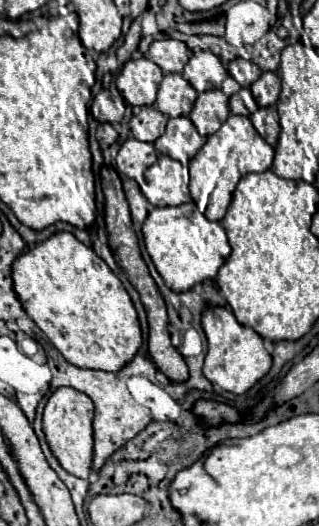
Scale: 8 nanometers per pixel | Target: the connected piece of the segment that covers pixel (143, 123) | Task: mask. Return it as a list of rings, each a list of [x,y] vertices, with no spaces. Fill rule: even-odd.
[[[150,105],[150,107],[142,107],[140,113],[132,117],[130,131],[138,141],[152,143],[162,135],[162,131],[166,131],[166,123],[168,117],[160,113],[154,105]]]

